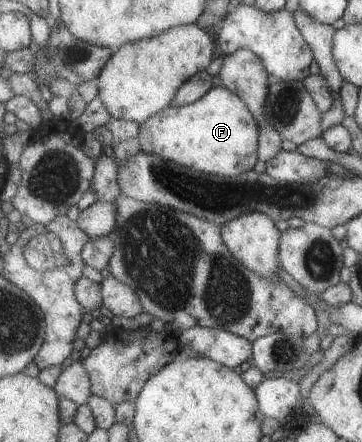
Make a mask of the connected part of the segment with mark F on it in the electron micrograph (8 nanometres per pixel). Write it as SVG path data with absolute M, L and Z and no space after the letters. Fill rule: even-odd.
M215 86L193 103L165 107L140 124L138 132L141 151L211 175L241 175L258 160L259 126L243 99L224 86Z

